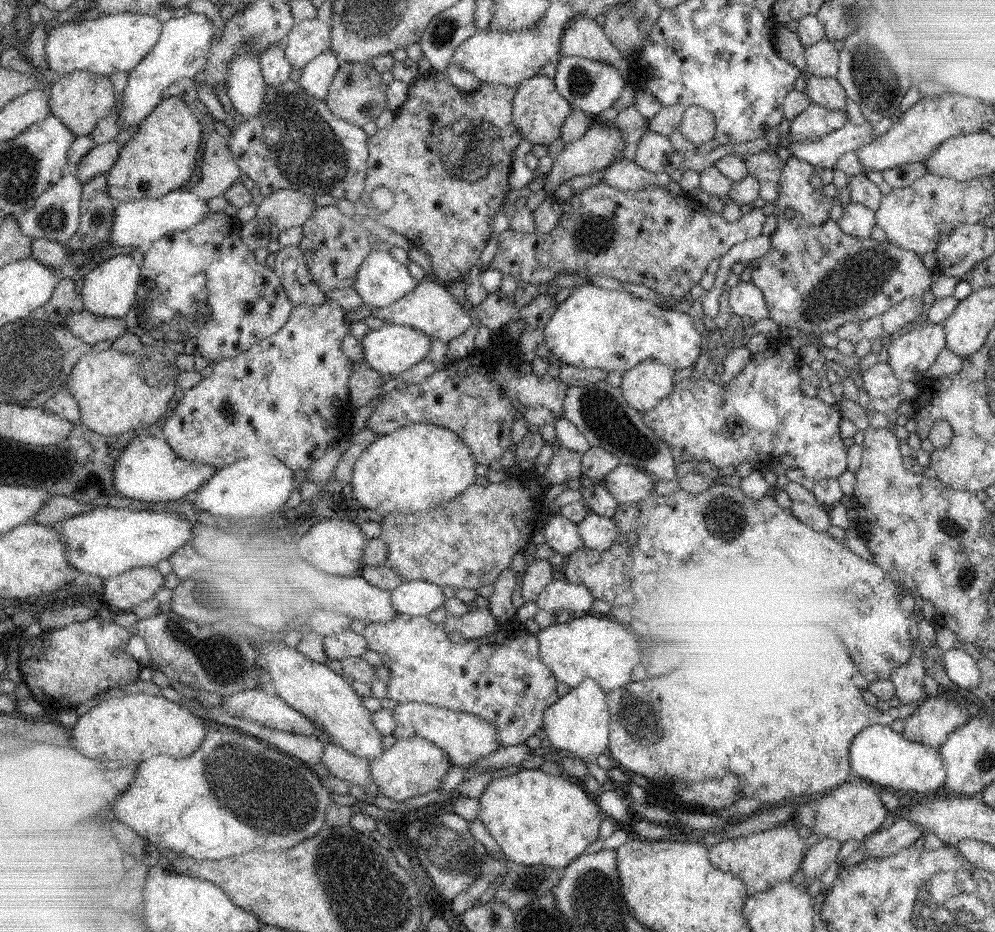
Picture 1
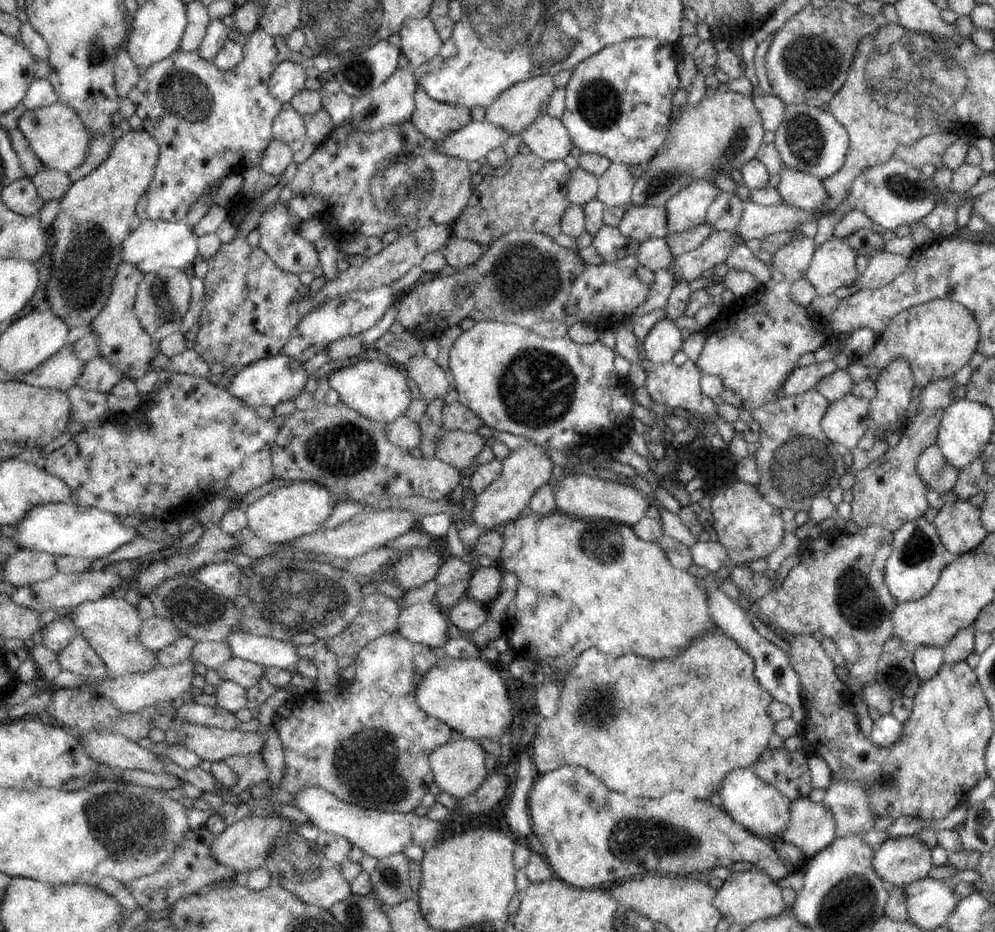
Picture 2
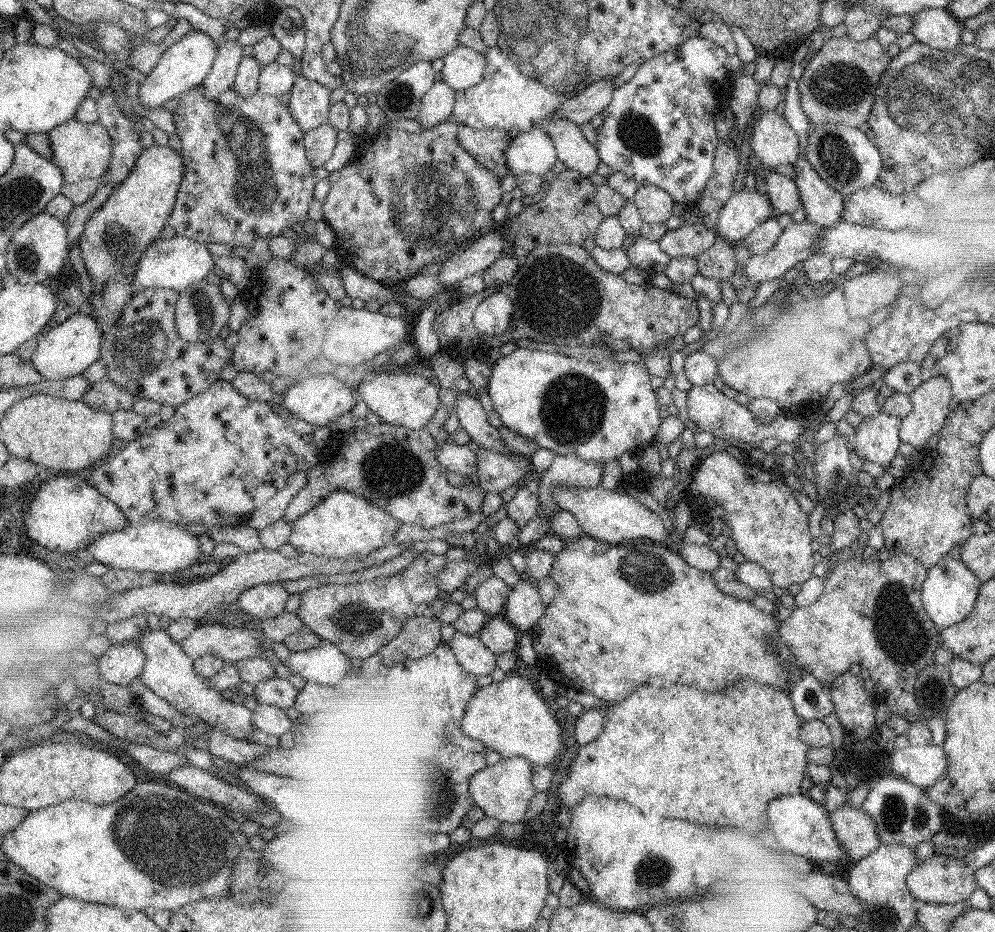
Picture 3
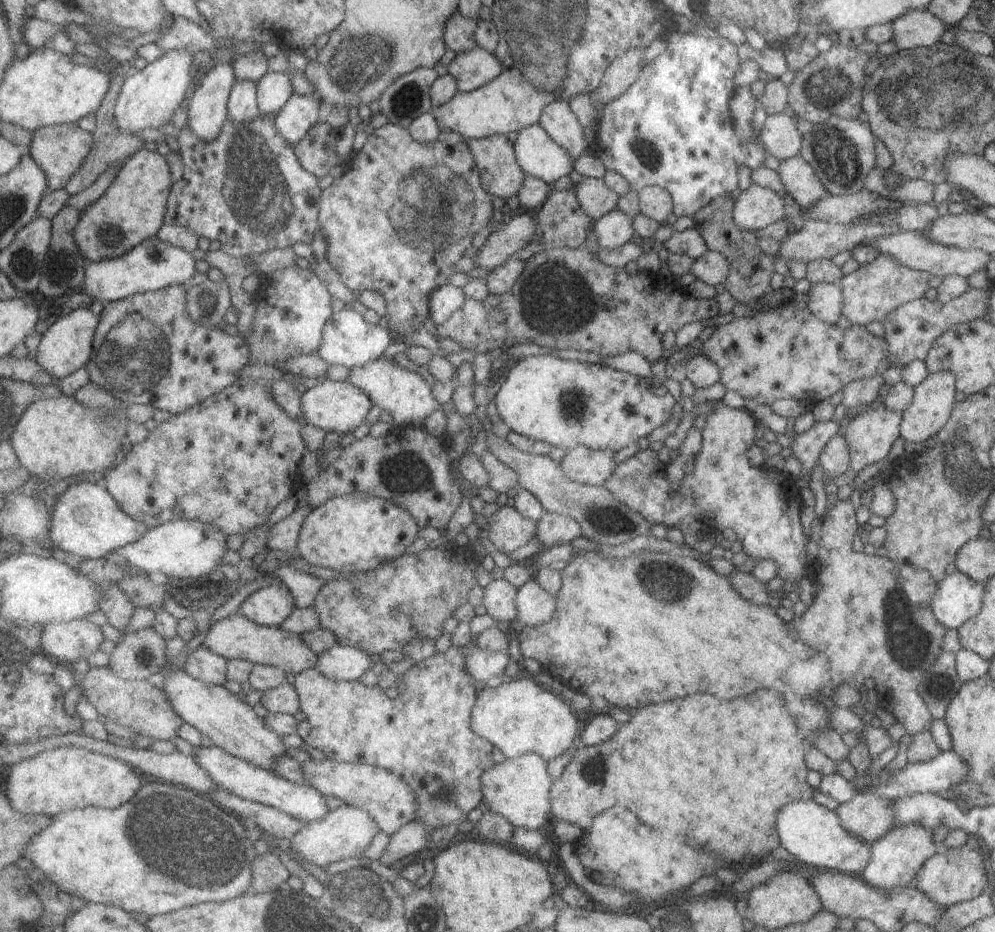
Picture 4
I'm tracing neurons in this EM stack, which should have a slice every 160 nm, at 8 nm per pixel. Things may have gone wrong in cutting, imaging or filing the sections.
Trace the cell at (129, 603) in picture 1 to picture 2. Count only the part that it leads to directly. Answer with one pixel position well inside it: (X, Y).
(0, 615)

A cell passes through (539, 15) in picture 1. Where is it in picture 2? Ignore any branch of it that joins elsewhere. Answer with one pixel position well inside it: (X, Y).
(420, 42)

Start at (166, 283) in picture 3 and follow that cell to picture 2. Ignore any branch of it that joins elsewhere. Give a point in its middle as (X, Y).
(156, 244)

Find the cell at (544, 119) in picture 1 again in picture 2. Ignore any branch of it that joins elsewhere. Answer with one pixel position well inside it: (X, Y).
(436, 120)

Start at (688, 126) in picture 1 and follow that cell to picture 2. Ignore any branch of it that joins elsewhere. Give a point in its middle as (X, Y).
(614, 188)

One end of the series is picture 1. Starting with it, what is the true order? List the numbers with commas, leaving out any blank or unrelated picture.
1, 4, 3, 2

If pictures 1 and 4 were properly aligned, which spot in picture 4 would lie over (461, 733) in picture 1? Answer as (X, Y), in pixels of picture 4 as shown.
(404, 798)

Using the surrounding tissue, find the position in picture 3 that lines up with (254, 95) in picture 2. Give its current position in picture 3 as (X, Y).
(292, 111)

